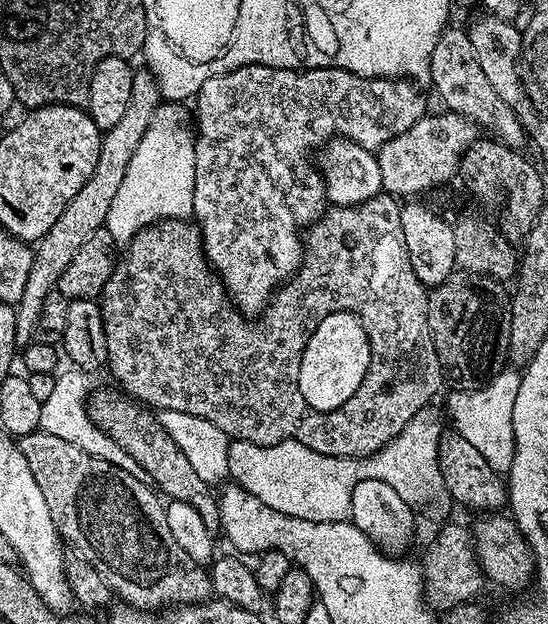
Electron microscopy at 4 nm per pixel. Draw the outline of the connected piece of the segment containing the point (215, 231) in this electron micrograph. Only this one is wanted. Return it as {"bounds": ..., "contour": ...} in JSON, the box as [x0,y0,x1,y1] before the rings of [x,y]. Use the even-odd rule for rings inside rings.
{"bounds":[193,64,427,314],"contour":[[[248,64],[242,68],[231,70],[227,74],[219,74],[215,78],[207,78],[197,92],[197,128],[195,127],[195,190],[193,191],[193,216],[201,229],[203,251],[208,267],[212,268],[217,279],[225,285],[225,291],[238,312],[242,314],[260,314],[269,307],[273,293],[278,287],[293,279],[301,266],[303,255],[303,229],[312,224],[327,208],[325,179],[321,177],[318,165],[309,157],[309,151],[320,149],[330,138],[354,140],[359,146],[376,150],[391,138],[406,132],[415,122],[419,122],[427,114],[425,96],[417,88],[418,85],[409,78],[378,78],[376,76],[356,76],[342,68],[272,68],[262,64]]]}

